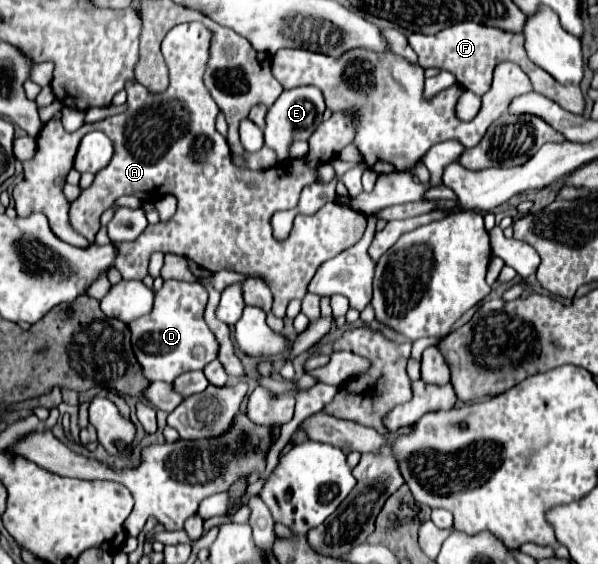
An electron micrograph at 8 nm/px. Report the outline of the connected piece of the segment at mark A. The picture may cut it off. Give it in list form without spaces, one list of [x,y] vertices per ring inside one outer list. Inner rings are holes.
[[[201,22],[175,26],[161,44],[171,78],[165,92],[149,94],[139,84],[129,82],[127,112],[93,124],[83,124],[75,132],[67,132],[60,119],[51,118],[37,136],[35,160],[43,166],[45,156],[57,156],[61,140],[83,138],[91,130],[103,130],[113,140],[115,154],[109,166],[95,176],[93,184],[81,190],[79,198],[71,202],[69,222],[73,230],[94,242],[101,227],[101,214],[113,204],[113,200],[123,194],[133,194],[141,200],[155,200],[159,190],[165,190],[165,194],[173,194],[177,198],[177,214],[167,224],[149,224],[133,242],[115,244],[121,250],[117,258],[117,270],[121,276],[143,280],[153,252],[175,252],[191,258],[197,266],[211,274],[219,270],[233,270],[245,276],[263,278],[273,294],[271,312],[277,318],[285,318],[287,304],[295,298],[305,298],[317,266],[355,246],[363,238],[367,218],[349,206],[327,202],[315,214],[295,216],[293,230],[283,242],[273,238],[269,220],[273,212],[295,208],[299,204],[299,194],[303,186],[315,180],[317,166],[335,158],[347,144],[351,144],[355,130],[349,116],[333,114],[311,134],[309,154],[303,160],[281,162],[265,172],[241,172],[231,162],[227,140],[215,128],[215,120],[221,110],[203,82],[211,36],[213,32]]]

